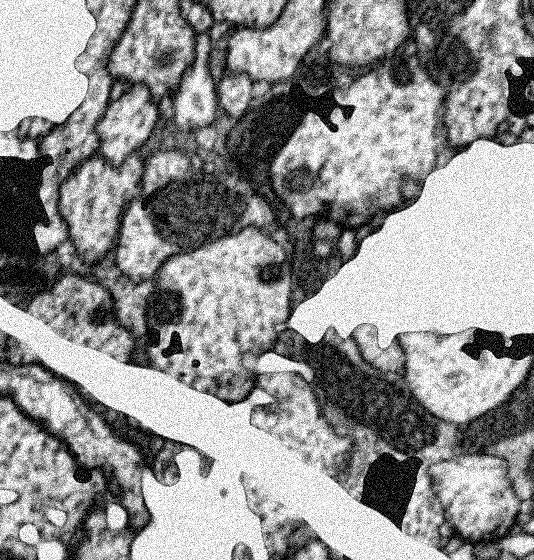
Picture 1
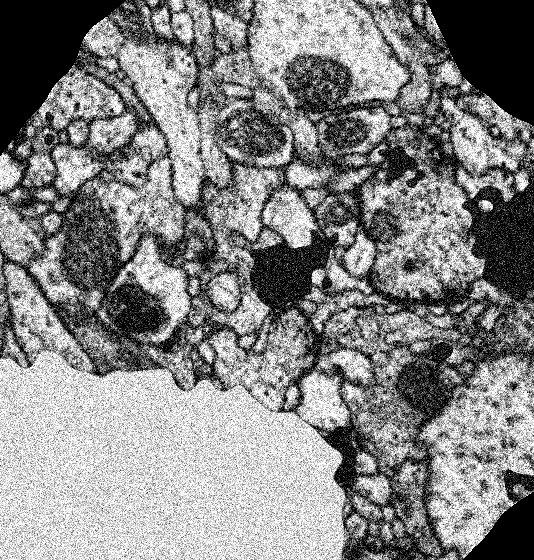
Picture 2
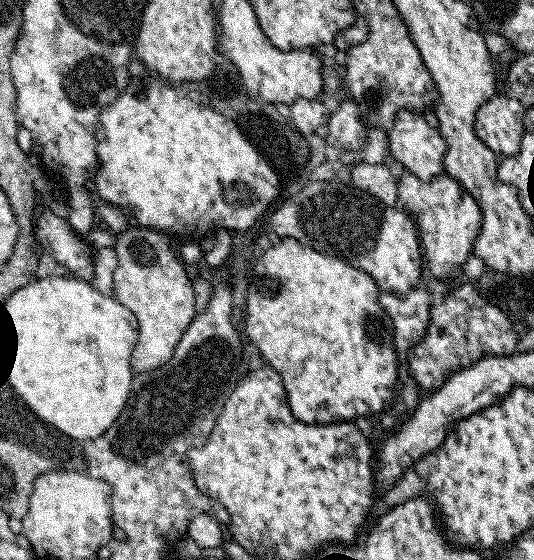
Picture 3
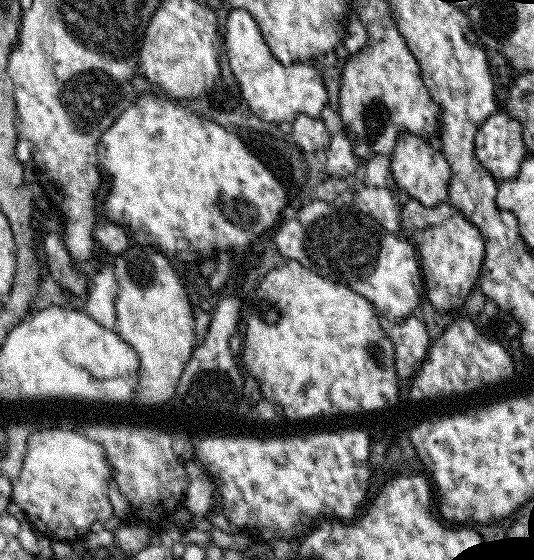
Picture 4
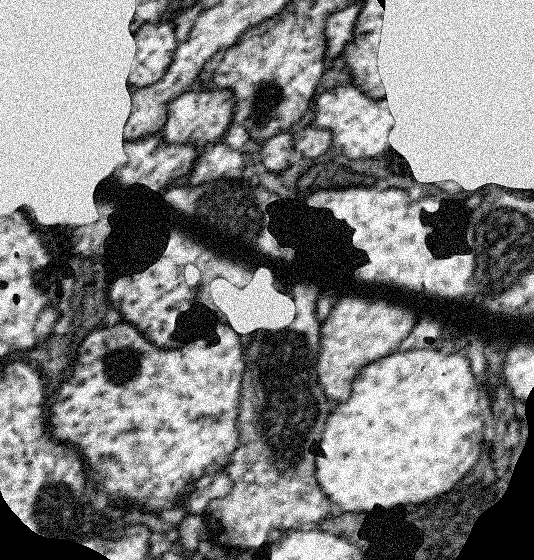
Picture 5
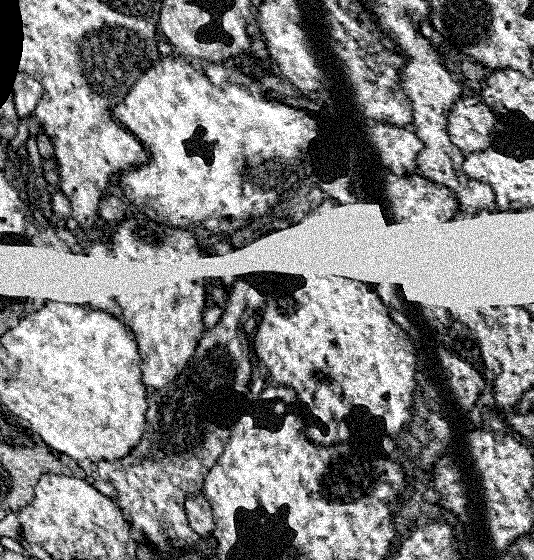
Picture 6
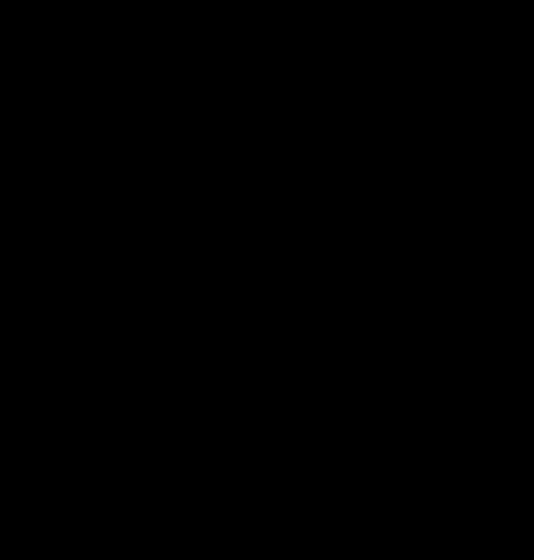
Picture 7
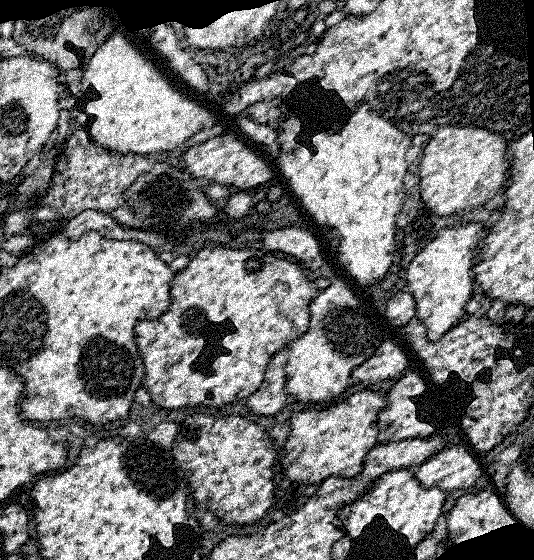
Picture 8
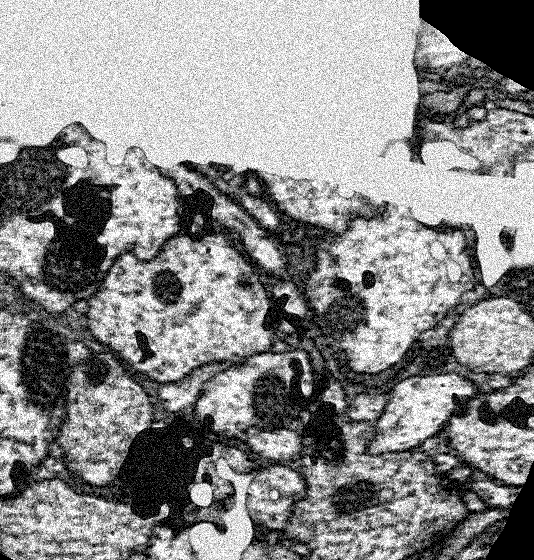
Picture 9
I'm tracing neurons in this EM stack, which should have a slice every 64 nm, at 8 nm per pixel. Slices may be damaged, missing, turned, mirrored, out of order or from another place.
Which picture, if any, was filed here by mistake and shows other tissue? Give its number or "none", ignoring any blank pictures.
2

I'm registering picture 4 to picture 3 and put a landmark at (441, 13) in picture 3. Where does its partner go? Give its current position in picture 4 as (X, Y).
(442, 23)

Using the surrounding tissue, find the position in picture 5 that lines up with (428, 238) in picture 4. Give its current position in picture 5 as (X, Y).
(160, 169)

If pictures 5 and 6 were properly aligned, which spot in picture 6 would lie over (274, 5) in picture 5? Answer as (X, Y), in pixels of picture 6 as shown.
(383, 37)

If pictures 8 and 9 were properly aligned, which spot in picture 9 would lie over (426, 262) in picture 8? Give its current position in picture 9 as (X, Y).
(420, 387)

